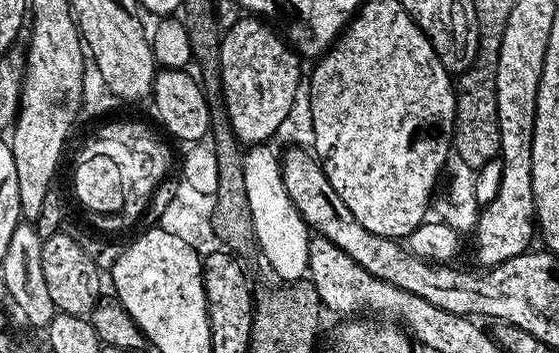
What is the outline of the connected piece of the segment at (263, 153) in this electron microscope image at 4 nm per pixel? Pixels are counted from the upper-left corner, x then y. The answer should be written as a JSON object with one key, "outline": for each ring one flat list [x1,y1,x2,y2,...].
{"outline":[[269,144,249,146,243,159,246,192,258,240,259,250,264,259,283,282,301,280,308,271,309,243,312,238,310,227,302,219,300,212,286,191,283,166]]}

